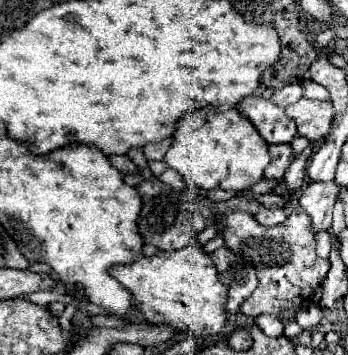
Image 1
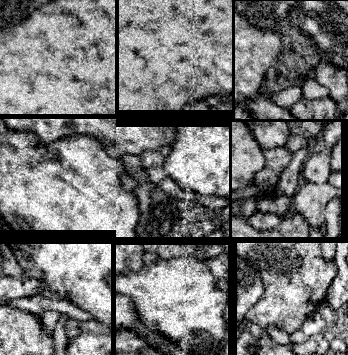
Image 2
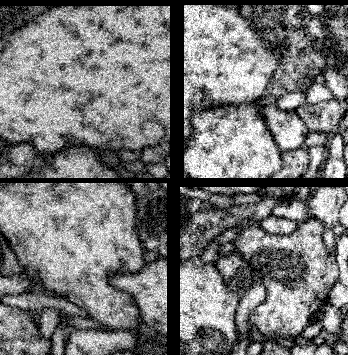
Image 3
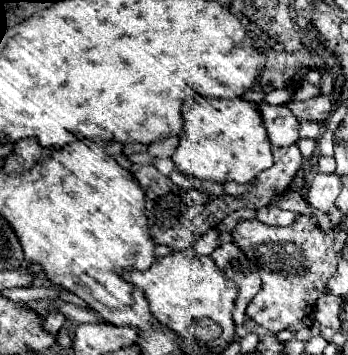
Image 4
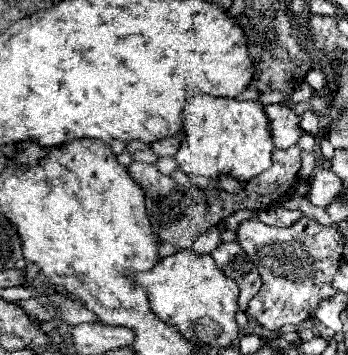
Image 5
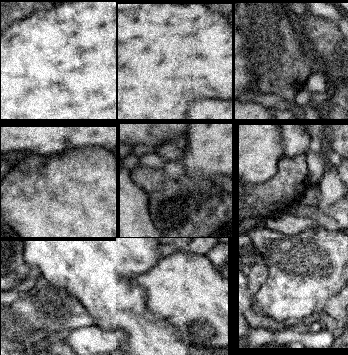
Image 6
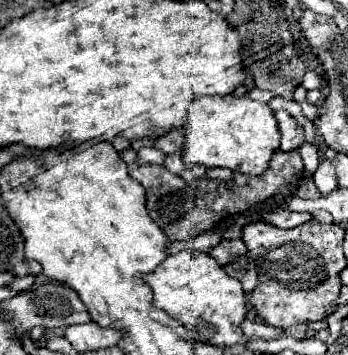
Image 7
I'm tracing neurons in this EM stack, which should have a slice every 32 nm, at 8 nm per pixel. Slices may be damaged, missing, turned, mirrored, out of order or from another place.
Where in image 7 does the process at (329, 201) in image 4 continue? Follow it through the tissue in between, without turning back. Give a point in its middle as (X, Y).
(326, 179)

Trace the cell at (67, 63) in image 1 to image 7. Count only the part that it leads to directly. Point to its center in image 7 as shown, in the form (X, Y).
(127, 62)

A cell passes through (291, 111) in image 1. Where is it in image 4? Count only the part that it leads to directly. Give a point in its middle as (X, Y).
(319, 108)

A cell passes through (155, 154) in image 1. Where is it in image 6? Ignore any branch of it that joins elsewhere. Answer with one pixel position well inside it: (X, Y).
(171, 151)

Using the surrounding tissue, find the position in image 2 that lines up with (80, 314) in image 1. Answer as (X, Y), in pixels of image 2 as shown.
(74, 321)

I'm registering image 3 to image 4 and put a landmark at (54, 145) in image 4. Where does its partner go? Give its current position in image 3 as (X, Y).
(49, 150)

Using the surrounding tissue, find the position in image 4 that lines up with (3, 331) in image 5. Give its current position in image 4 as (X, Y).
(3, 331)

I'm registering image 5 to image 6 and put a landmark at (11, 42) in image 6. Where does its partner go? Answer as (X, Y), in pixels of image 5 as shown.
(11, 41)

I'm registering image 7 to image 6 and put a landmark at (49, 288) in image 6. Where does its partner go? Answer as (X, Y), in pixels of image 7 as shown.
(48, 284)

